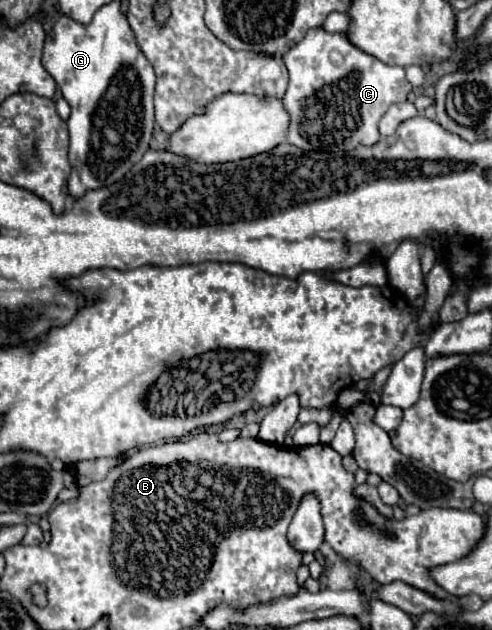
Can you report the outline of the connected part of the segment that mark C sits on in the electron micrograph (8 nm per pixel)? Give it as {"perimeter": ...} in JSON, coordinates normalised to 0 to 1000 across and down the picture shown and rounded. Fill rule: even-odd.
{"perimeter":[[[652,43],[624,49],[620,62],[591,75],[575,97],[587,113],[587,138],[575,154],[575,167],[591,186],[583,221],[616,240],[709,240],[726,230],[762,230],[774,221],[774,186],[799,163],[823,160],[835,144],[819,106],[787,103],[766,90],[726,78],[701,52],[665,52]]]}

